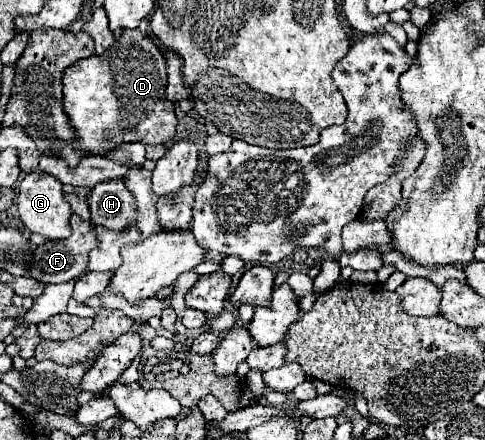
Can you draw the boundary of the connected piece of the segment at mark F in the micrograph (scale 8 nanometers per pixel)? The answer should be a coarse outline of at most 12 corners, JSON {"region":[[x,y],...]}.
{"region":[[71,216],[71,236],[35,248],[29,276],[47,284],[79,278],[97,238]]}

